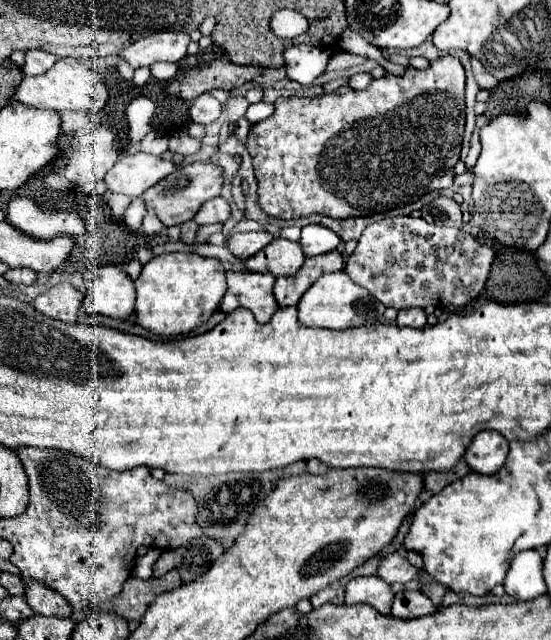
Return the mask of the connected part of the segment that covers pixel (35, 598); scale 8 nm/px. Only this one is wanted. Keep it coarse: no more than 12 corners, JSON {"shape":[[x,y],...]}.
{"shape":[[27,584],[25,600],[37,614],[69,618],[73,606],[59,592]]}

